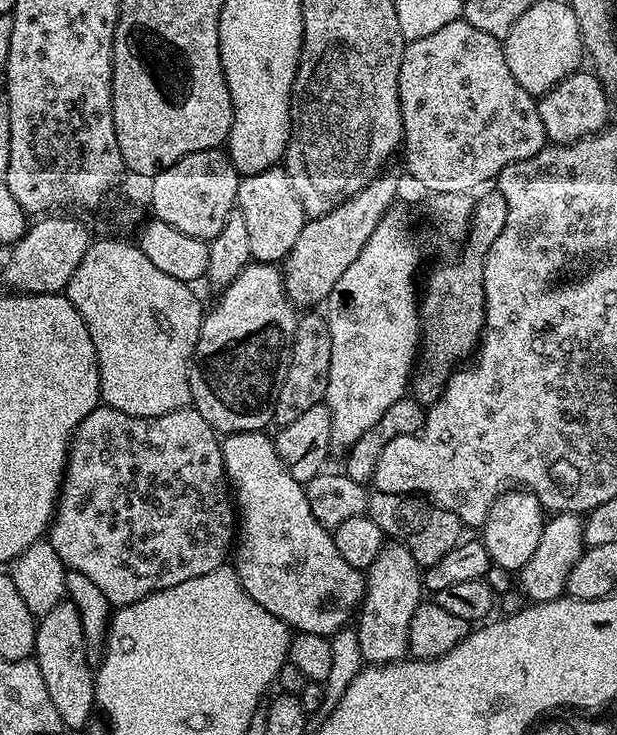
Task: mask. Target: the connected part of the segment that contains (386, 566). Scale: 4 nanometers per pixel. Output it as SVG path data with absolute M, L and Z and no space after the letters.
M399 542L385 543L384 549L366 570L364 598L354 620L354 631L358 634L358 646L362 646L362 654L368 664L392 664L409 655L410 618L414 618L414 610L418 610L418 606L422 603L420 592L422 593L422 569L414 562L414 554L410 554L407 546Z

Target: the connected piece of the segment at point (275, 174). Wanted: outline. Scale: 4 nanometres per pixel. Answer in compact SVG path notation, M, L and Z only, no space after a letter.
M267 168L253 176L243 177L238 186L236 202L242 218L246 218L253 261L279 265L290 254L294 242L298 242L298 234L302 234L306 223L304 207L287 168Z

